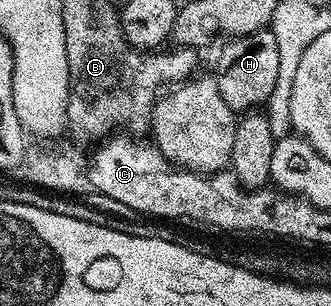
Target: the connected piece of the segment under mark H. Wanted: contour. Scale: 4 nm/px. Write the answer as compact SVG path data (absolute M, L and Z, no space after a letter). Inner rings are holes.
M271 30L230 38L217 59L215 78L223 101L234 113L249 113L265 105L275 89L279 76L279 52Z

